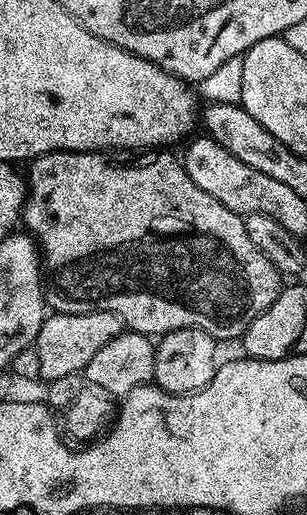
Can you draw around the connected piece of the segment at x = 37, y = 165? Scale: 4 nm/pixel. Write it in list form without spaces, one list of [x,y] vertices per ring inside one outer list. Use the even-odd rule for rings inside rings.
[[[95,151],[93,153],[45,153],[42,157],[35,157],[29,162],[30,177],[28,173],[28,192],[26,195],[26,204],[22,206],[21,224],[27,225],[29,232],[36,238],[37,244],[40,246],[41,256],[44,258],[44,288],[45,301],[47,306],[55,313],[88,313],[92,309],[100,311],[112,311],[122,320],[123,326],[127,330],[144,333],[147,335],[161,335],[163,333],[171,333],[177,329],[202,329],[208,335],[212,335],[219,342],[230,341],[241,338],[243,331],[252,323],[252,319],[256,319],[256,315],[260,315],[264,311],[268,311],[268,307],[272,307],[272,303],[278,298],[279,293],[284,288],[283,274],[279,273],[278,268],[270,262],[267,257],[258,250],[256,243],[252,243],[252,239],[248,239],[248,231],[246,230],[246,222],[243,214],[228,211],[228,207],[224,207],[224,203],[220,203],[220,199],[216,199],[212,195],[208,195],[208,191],[204,191],[200,187],[196,187],[196,183],[192,183],[192,179],[188,179],[186,169],[182,165],[181,160],[177,156],[173,157],[170,151]]]

